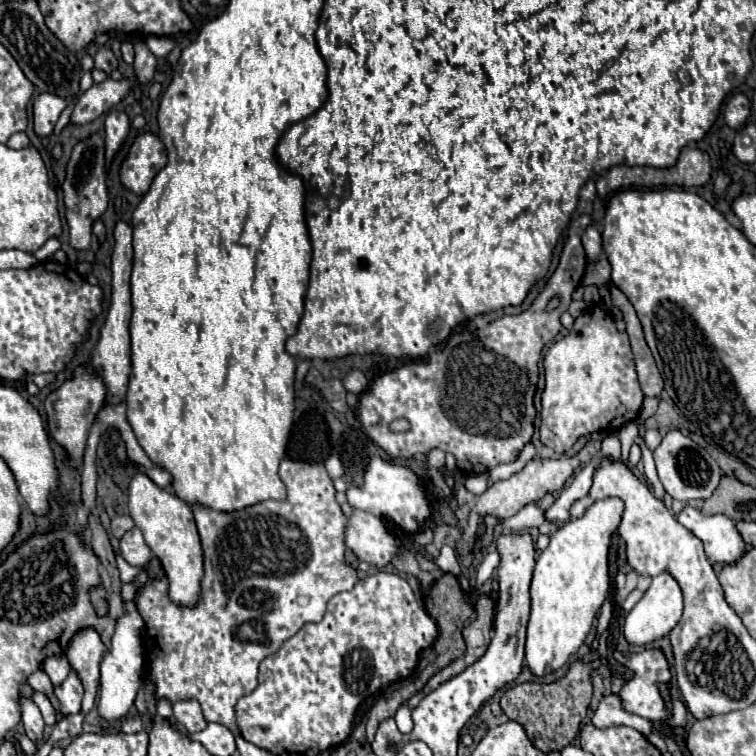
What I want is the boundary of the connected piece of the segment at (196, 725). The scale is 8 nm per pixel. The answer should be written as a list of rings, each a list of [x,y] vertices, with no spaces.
[[[182,699],[174,703],[174,717],[188,733],[196,733],[206,725],[200,703],[196,699]]]

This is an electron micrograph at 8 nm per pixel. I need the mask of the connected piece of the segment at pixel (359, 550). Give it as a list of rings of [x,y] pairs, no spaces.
[[[352,509],[350,527],[346,531],[346,547],[352,549],[360,561],[378,569],[386,567],[400,551],[398,541],[384,527],[382,519],[360,509]]]

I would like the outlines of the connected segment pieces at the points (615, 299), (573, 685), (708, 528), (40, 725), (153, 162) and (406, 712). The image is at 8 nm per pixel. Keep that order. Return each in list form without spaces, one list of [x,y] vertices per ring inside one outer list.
[[[612,283],[610,285],[610,295],[612,295],[612,303],[622,311],[624,321],[628,325],[628,335],[630,335],[630,345],[634,351],[634,361],[636,361],[636,371],[638,371],[638,379],[642,385],[642,391],[646,397],[656,397],[662,391],[662,377],[656,369],[656,363],[652,359],[652,353],[644,341],[642,335],[642,325],[636,317],[634,307],[630,305],[630,301],[626,299],[626,295]]]
[[[596,657],[590,663],[574,661],[570,665],[570,671],[556,683],[548,683],[548,685],[522,683],[522,685],[510,687],[508,691],[502,693],[500,707],[512,721],[518,721],[520,725],[524,725],[528,737],[540,751],[544,751],[544,753],[560,751],[566,745],[570,745],[572,739],[580,731],[580,723],[586,717],[590,697],[592,697],[590,673],[598,665],[600,665],[600,661]]]
[[[686,505],[676,521],[692,531],[702,543],[710,563],[732,563],[744,553],[744,541],[736,533],[734,521],[724,515],[702,515],[698,509]]]
[[[20,697],[20,705],[22,705],[22,725],[26,729],[26,735],[34,743],[40,743],[44,739],[44,721],[42,721],[40,709],[36,707],[34,701],[26,697]]]
[[[140,133],[130,145],[128,157],[120,167],[122,183],[136,195],[144,195],[154,175],[166,165],[164,143],[154,133]]]
[[[402,705],[396,715],[394,715],[394,721],[398,725],[398,731],[400,733],[410,733],[412,731],[412,719],[410,719],[410,709],[406,705]]]

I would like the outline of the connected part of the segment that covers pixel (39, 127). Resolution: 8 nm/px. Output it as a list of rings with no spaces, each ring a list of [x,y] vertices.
[[[42,93],[34,99],[34,131],[36,135],[50,135],[54,131],[54,125],[60,117],[60,113],[66,109],[66,101],[62,97],[56,97],[52,93]]]

